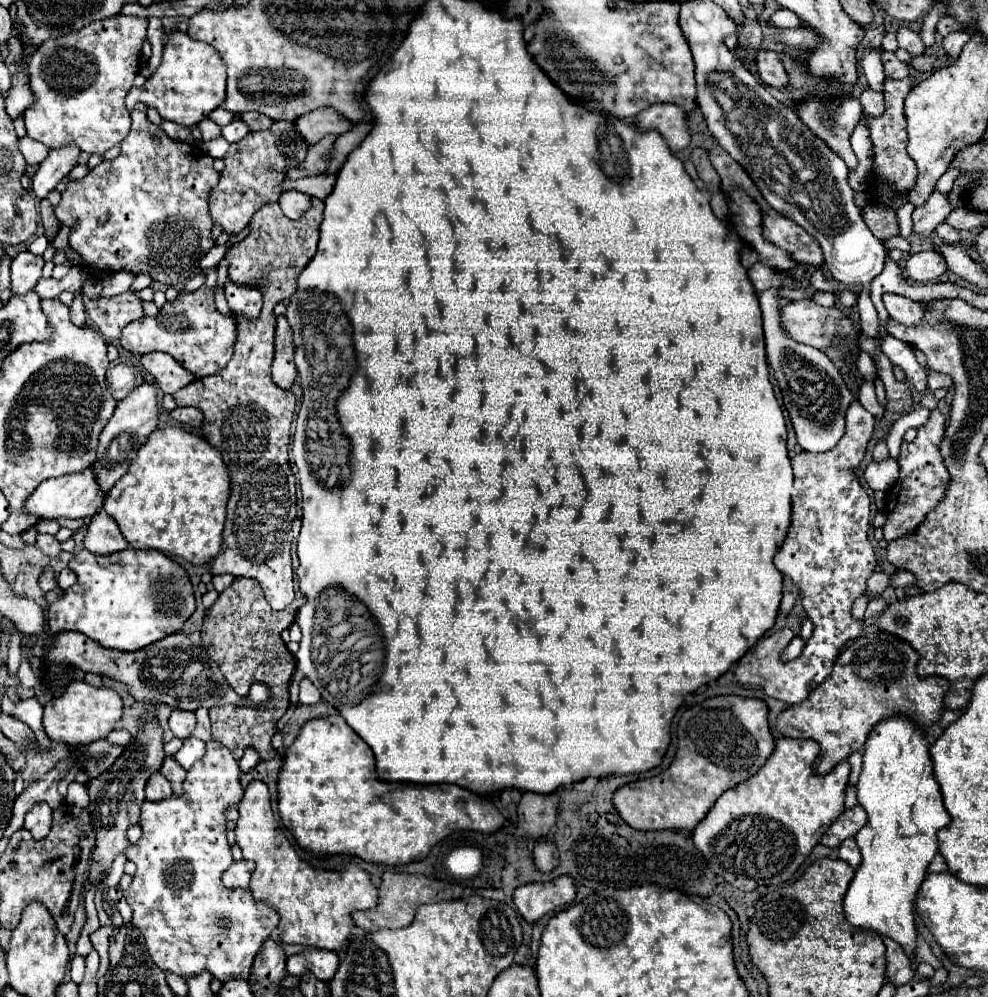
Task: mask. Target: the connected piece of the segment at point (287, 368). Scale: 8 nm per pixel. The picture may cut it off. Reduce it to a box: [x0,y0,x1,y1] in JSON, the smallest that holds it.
[273,315,297,389]

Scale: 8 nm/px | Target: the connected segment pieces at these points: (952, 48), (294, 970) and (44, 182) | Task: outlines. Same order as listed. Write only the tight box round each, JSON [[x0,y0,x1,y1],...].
[[943,31,971,57],[287,951,339,981],[31,145,81,199]]

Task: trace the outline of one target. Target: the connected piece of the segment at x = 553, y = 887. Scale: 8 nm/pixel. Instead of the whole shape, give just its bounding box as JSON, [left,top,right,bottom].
[513,875,577,923]

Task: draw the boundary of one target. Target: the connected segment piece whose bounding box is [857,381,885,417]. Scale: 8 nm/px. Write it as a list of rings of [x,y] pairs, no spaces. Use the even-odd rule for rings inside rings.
[[[863,381],[859,391],[857,391],[857,399],[859,403],[869,411],[873,413],[875,417],[883,417],[883,407],[877,405],[877,397],[875,397],[875,387],[873,387],[873,381]]]

